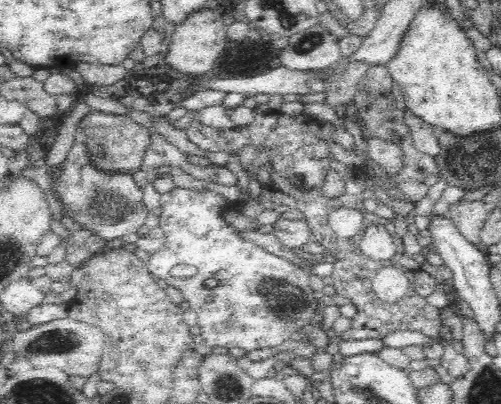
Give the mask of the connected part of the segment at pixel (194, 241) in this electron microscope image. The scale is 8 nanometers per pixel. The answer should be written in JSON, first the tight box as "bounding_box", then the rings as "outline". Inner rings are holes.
{"bounding_box":[146,187,318,352],"outline":[[[181,187],[166,192],[160,203],[162,212],[159,226],[164,230],[166,242],[157,252],[150,253],[149,262],[146,262],[147,269],[155,280],[164,280],[168,286],[175,286],[181,291],[183,300],[191,305],[189,311],[195,311],[199,317],[200,334],[208,346],[227,350],[241,348],[249,352],[261,348],[273,348],[301,333],[314,318],[318,303],[307,271],[263,250],[252,240],[241,238],[240,232],[221,218],[225,210],[238,209],[235,203],[227,202],[223,196],[209,189],[198,192],[197,189]],[[179,264],[195,266],[197,274],[187,280],[179,280],[179,277],[171,276],[171,270]],[[211,282],[214,284],[210,290],[204,291],[206,285]]]}

